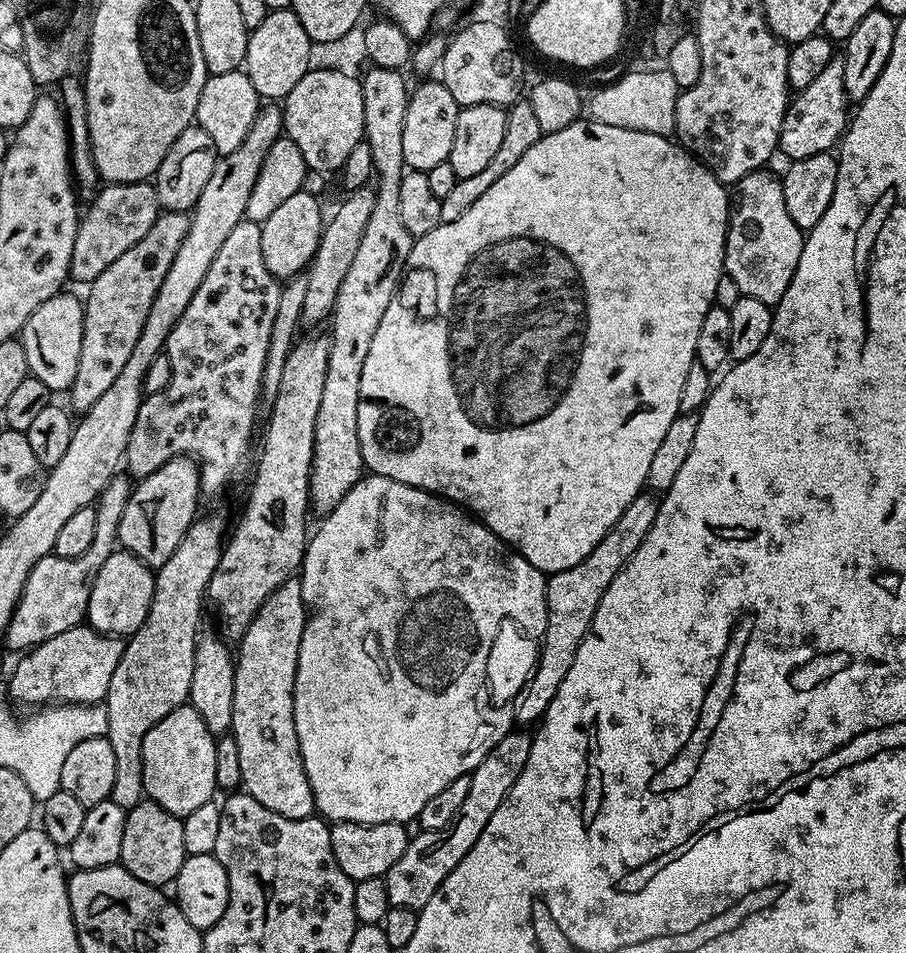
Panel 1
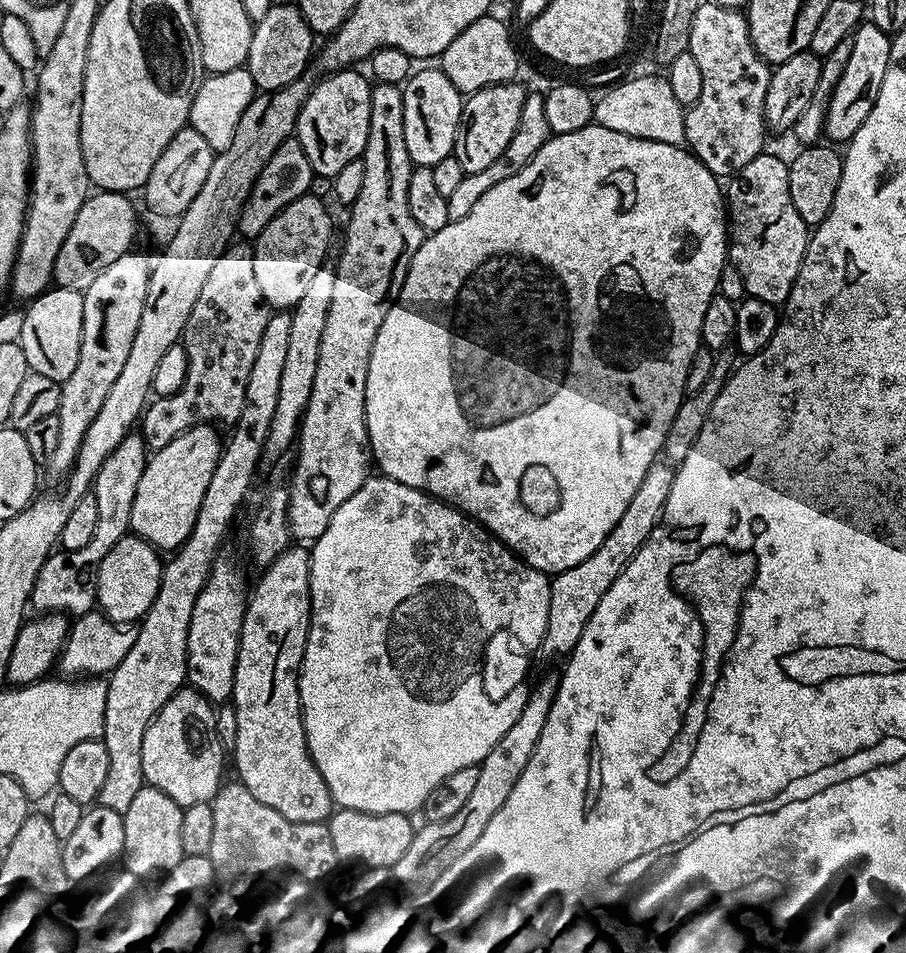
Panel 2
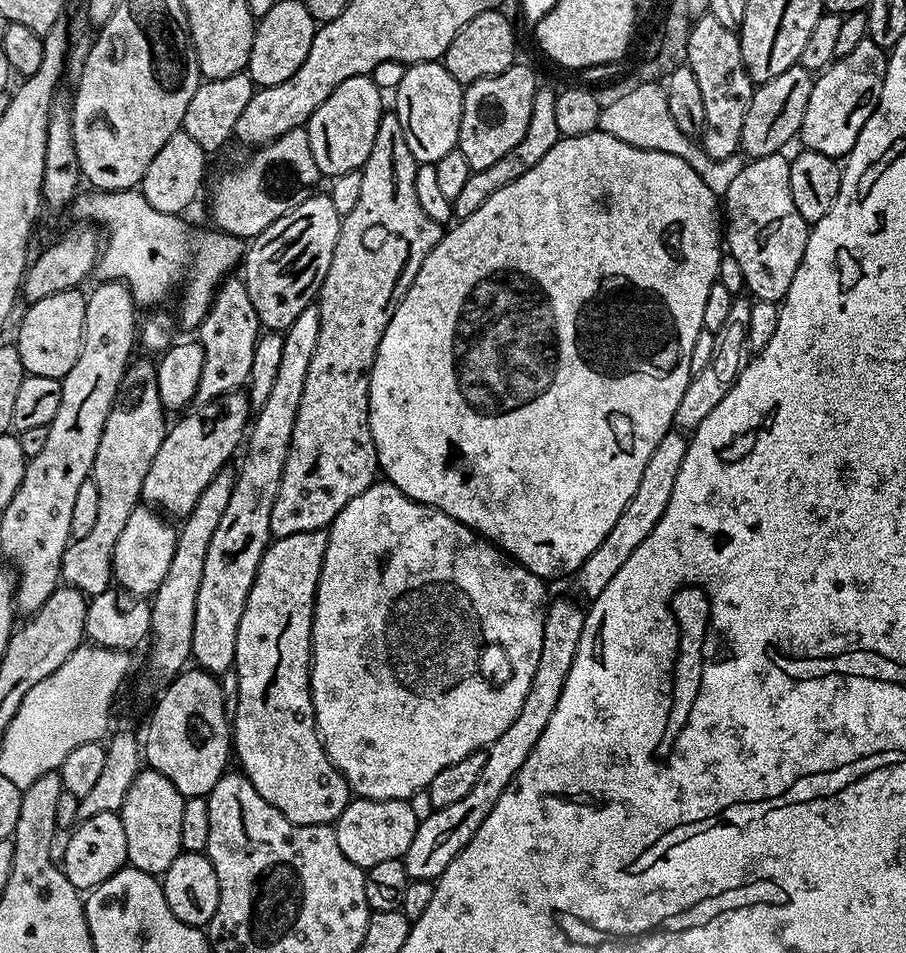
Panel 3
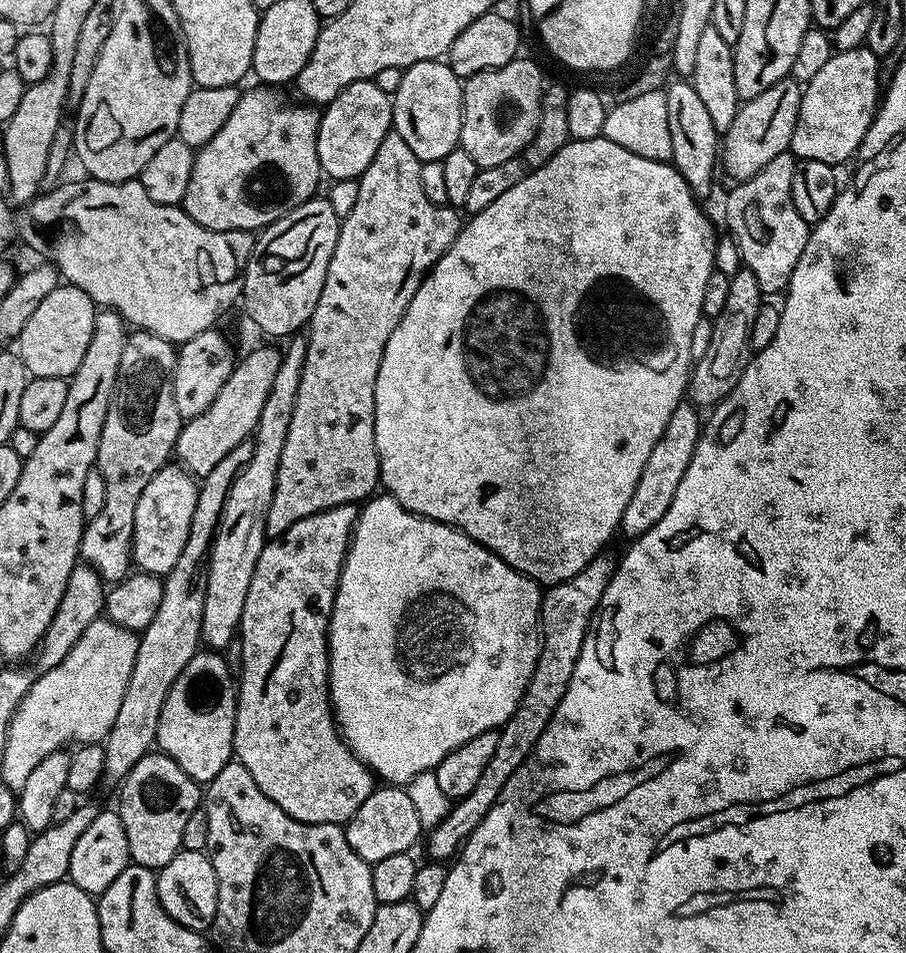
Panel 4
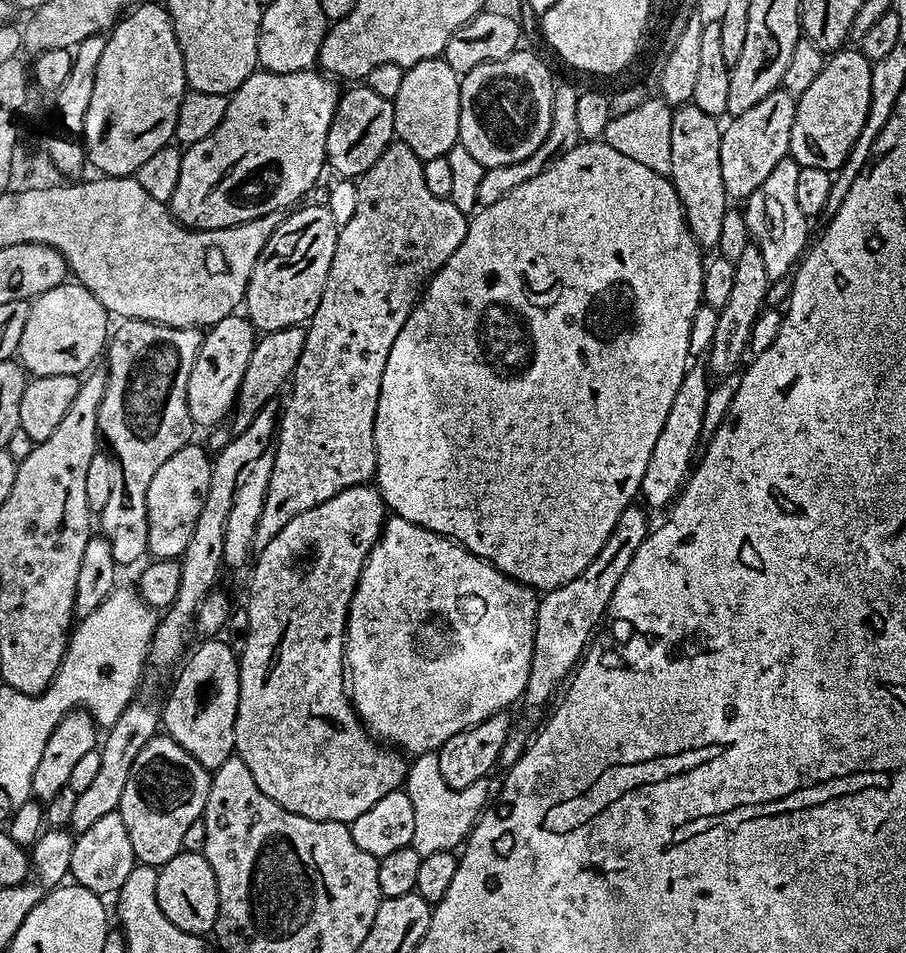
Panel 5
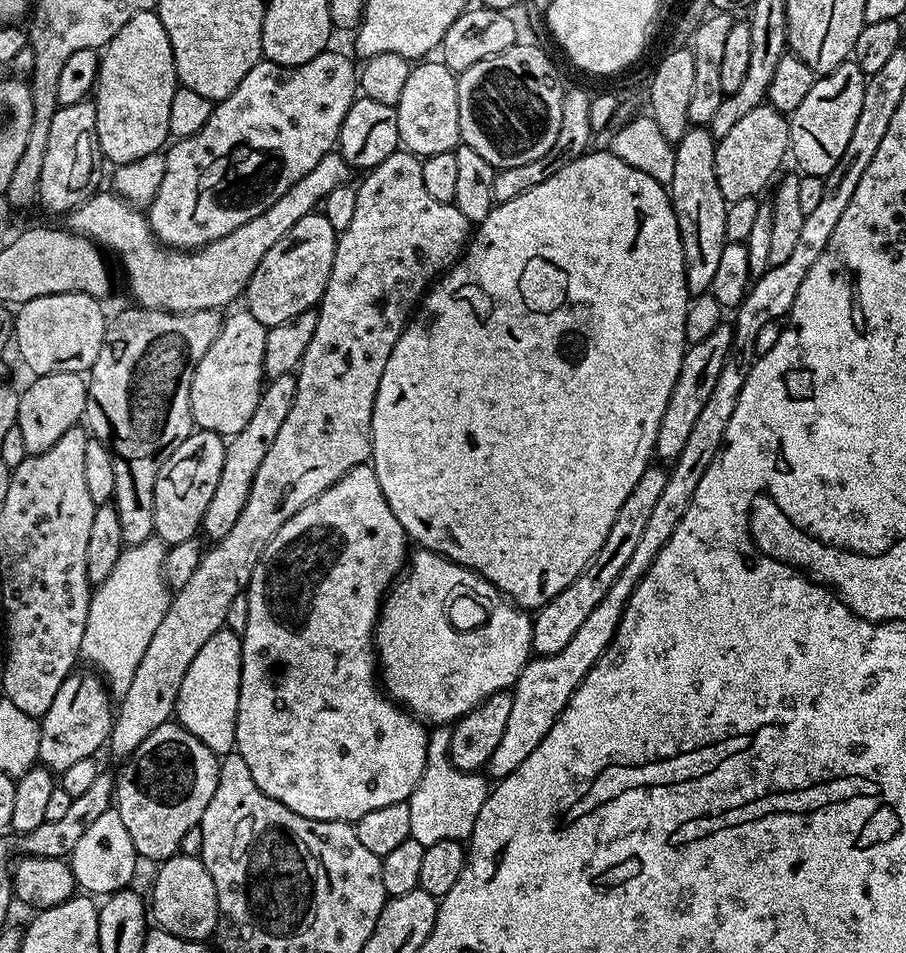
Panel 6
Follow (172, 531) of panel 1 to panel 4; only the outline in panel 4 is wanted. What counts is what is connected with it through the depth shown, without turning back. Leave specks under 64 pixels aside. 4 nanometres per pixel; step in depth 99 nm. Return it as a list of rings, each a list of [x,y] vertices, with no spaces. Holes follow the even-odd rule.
[[[279,347],[256,348],[237,359],[232,365],[230,378],[226,378],[226,386],[218,390],[218,398],[214,398],[214,402],[210,402],[210,406],[206,406],[206,410],[202,410],[198,418],[183,421],[174,453],[179,467],[202,478],[210,474],[210,470],[214,470],[214,466],[218,466],[218,462],[222,462],[222,458],[226,458],[226,454],[234,450],[234,446],[255,433],[262,406],[274,383],[274,374],[278,374],[281,355]]]

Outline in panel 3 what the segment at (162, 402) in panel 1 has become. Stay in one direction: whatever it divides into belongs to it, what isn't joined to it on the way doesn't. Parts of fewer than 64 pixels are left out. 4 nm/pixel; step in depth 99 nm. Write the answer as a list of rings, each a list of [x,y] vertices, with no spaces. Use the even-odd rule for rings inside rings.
[[[229,278],[216,289],[210,310],[198,329],[198,343],[204,352],[202,378],[198,378],[195,403],[208,404],[231,392],[243,389],[248,382],[250,365],[254,362],[256,339],[262,335],[262,325],[246,294],[243,279]]]

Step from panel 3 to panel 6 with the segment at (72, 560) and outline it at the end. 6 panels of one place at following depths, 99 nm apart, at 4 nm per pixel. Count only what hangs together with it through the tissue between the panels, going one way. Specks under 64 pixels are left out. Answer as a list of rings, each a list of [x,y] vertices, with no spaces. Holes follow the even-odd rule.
[[[131,307],[107,321],[98,358],[86,376],[88,405],[84,411],[87,431],[112,451],[114,503],[118,520],[122,522],[122,538],[128,546],[153,539],[156,531],[154,482],[170,454],[174,454],[174,450],[178,450],[194,430],[190,406],[194,370],[198,362],[202,362],[202,354],[206,354],[214,338],[218,338],[222,323],[221,313],[216,310],[166,312],[162,308]]]

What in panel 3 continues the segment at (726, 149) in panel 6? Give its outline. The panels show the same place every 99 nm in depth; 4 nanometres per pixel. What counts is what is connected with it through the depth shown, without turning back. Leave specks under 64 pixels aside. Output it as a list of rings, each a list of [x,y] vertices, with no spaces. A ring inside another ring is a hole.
[[[801,64],[790,66],[778,78],[759,85],[752,93],[750,110],[746,110],[746,122],[742,122],[740,152],[748,158],[769,156],[775,152],[784,152],[791,140],[795,141],[800,134],[802,118],[806,114],[806,102],[810,102],[813,73],[808,72]]]

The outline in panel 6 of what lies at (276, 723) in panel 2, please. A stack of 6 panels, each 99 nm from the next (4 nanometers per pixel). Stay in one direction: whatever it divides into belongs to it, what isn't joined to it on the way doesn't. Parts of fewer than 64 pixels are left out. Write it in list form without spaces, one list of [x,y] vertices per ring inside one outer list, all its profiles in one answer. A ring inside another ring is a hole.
[[[365,462],[351,468],[346,475],[338,478],[334,486],[302,506],[302,510],[298,510],[298,514],[294,514],[294,518],[290,518],[290,522],[286,522],[286,526],[282,526],[282,530],[278,530],[274,538],[270,538],[258,566],[254,566],[254,574],[246,589],[250,602],[250,618],[242,633],[242,670],[235,751],[246,762],[250,778],[254,778],[256,785],[267,796],[282,802],[282,806],[302,818],[355,822],[362,818],[362,814],[370,814],[370,810],[382,810],[382,806],[405,803],[422,778],[427,760],[429,729],[425,721],[413,716],[407,708],[401,708],[382,691],[378,683],[378,657],[374,651],[374,633],[376,622],[380,619],[382,601],[397,577],[405,571],[409,556],[410,541],[402,522],[394,518],[394,510],[390,510],[382,494],[382,486],[378,486],[375,470],[371,463]]]

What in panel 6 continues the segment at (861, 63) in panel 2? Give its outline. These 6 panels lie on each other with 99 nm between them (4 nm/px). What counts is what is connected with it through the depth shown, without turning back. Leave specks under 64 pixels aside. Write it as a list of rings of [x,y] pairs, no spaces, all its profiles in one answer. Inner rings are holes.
[[[849,58],[843,64],[839,64],[834,70],[823,73],[810,86],[810,94],[806,94],[806,99],[790,114],[788,121],[788,142],[790,145],[791,159],[796,159],[796,164],[801,173],[826,177],[834,166],[838,166],[838,158],[842,158],[842,153],[850,143],[850,134],[854,130],[854,125],[858,123],[858,114],[862,111],[862,94],[864,93],[865,75],[859,68],[856,61]]]

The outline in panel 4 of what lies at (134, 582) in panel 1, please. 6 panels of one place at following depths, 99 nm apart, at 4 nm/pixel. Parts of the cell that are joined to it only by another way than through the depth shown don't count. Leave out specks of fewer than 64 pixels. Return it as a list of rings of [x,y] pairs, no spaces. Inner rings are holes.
[[[179,466],[162,467],[158,474],[154,474],[154,478],[150,478],[150,482],[146,482],[146,490],[142,490],[142,498],[138,498],[138,510],[134,510],[132,563],[139,571],[163,578],[170,570],[174,570],[174,562],[178,562],[183,548],[186,547],[186,538],[190,538],[190,522],[194,522],[199,493],[197,477]]]

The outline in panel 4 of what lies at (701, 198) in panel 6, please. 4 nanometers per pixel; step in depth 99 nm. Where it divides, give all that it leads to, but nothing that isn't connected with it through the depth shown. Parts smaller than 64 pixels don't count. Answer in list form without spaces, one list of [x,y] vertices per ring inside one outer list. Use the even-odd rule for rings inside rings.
[[[676,78],[673,81],[672,85],[669,83],[663,89],[666,94],[666,115],[670,117],[671,163],[675,164],[677,170],[686,178],[692,193],[698,198],[704,198],[704,195],[712,188],[712,179],[716,176],[716,168],[718,172],[718,153],[722,148],[722,140],[714,126],[714,121],[710,119],[706,105],[702,102],[701,96],[698,95],[698,90],[694,90],[694,86],[687,79]]]

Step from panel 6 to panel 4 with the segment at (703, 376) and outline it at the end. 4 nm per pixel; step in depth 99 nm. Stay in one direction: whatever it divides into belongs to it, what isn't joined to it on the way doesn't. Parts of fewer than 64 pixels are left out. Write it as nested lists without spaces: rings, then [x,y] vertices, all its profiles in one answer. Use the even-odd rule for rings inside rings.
[[[681,402],[674,414],[670,414],[670,422],[666,422],[666,430],[662,430],[662,438],[654,442],[654,450],[650,450],[650,458],[646,458],[646,466],[642,466],[642,474],[638,486],[634,486],[634,494],[626,506],[620,519],[619,531],[631,538],[643,538],[654,525],[660,521],[662,514],[670,510],[670,502],[674,502],[674,494],[678,491],[678,482],[682,482],[682,474],[686,474],[686,466],[690,466],[690,458],[694,458],[694,450],[702,435],[702,416],[695,404]]]

